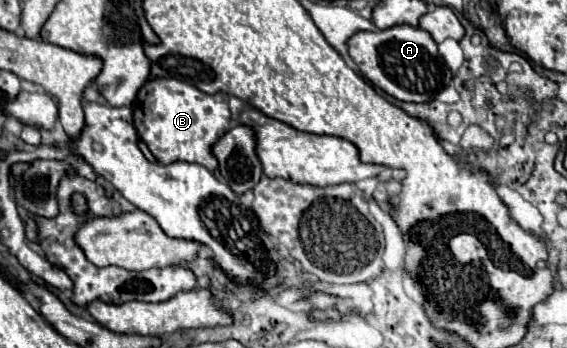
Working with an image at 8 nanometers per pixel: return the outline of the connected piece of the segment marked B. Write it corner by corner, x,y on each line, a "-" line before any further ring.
177,78
147,80
137,94
139,110
135,110
133,104
133,120
137,134
161,164
193,162
213,172
219,166
213,154
213,146
225,132
231,130
231,112
227,100
229,96
223,92
211,96

